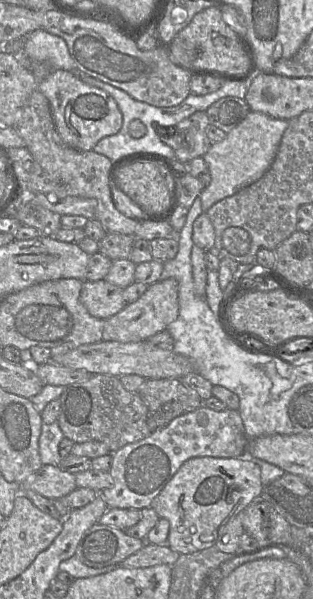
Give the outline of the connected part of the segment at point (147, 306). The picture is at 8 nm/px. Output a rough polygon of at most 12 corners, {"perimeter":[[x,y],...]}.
{"perimeter":[[174,278],[105,320],[102,340],[147,341],[178,317]]}

